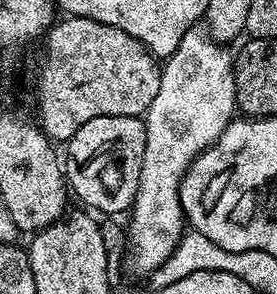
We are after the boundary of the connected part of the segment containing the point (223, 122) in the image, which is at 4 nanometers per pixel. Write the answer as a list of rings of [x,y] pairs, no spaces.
[[[197,25],[188,32],[184,32],[184,38],[172,52],[170,58],[165,59],[160,76],[160,92],[146,110],[144,121],[147,128],[147,144],[144,149],[144,162],[140,171],[139,188],[135,194],[130,217],[130,266],[138,274],[149,276],[153,274],[172,252],[179,249],[182,238],[182,226],[184,230],[184,215],[180,204],[180,192],[178,185],[186,174],[196,156],[201,154],[206,147],[212,145],[228,128],[236,114],[234,100],[234,59],[233,53],[229,54],[227,47],[217,42],[209,30]]]

